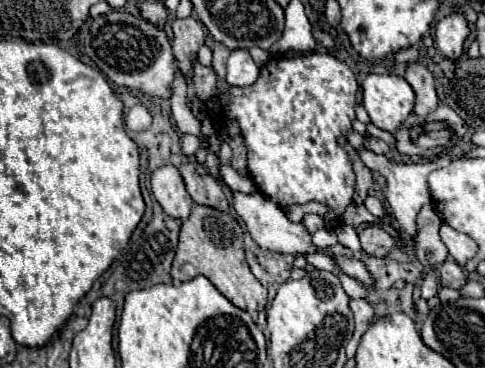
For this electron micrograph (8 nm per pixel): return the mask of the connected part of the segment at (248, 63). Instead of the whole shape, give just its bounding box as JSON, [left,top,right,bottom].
[227,49,259,87]

